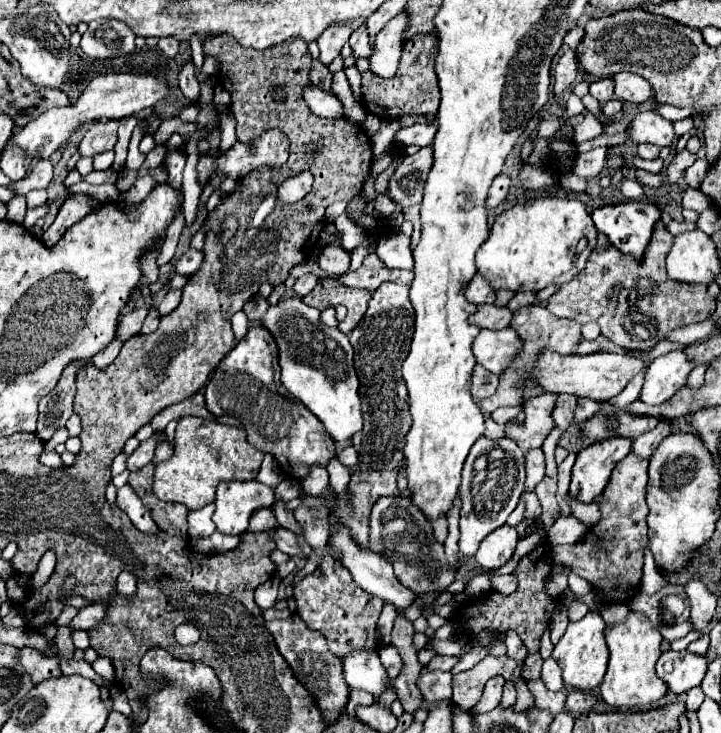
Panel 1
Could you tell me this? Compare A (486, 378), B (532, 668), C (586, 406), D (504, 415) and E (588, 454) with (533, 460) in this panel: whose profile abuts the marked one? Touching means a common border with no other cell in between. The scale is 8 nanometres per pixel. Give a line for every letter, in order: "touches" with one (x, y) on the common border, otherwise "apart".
A: apart
B: apart
C: apart
D: apart
E: apart

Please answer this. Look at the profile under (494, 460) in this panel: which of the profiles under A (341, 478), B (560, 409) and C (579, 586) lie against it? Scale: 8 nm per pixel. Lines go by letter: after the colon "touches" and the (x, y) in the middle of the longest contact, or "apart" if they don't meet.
A: apart
B: apart
C: apart

